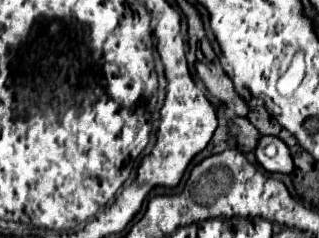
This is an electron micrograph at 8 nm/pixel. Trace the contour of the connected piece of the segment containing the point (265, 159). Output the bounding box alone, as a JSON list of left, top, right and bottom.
[256,135,294,173]

